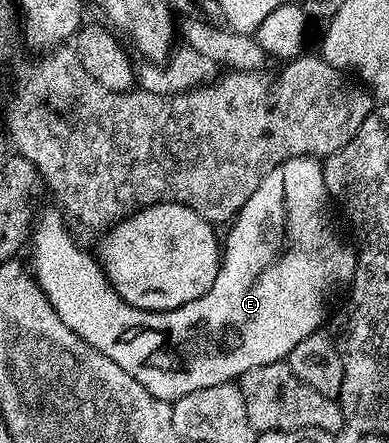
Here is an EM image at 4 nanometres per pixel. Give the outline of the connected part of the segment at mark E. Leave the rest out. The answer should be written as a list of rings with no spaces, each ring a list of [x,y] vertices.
[[[302,155],[301,157],[297,157],[296,159],[287,159],[281,165],[277,165],[273,168],[270,173],[265,176],[265,178],[261,181],[261,185],[257,185],[257,190],[253,193],[253,197],[249,197],[249,201],[245,201],[245,205],[239,210],[238,215],[235,216],[233,222],[230,224],[229,230],[231,232],[228,233],[227,239],[225,235],[225,242],[221,247],[221,258],[219,260],[219,272],[217,273],[217,277],[213,281],[213,285],[204,293],[204,295],[199,298],[197,301],[189,301],[185,305],[181,305],[177,309],[173,309],[172,311],[142,311],[141,309],[137,309],[136,307],[131,307],[123,298],[121,298],[115,290],[111,288],[111,283],[107,279],[107,274],[103,272],[103,268],[100,267],[98,258],[94,254],[91,255],[87,251],[82,251],[81,248],[78,247],[77,244],[71,240],[71,235],[67,232],[67,227],[63,224],[64,216],[60,214],[58,210],[55,211],[47,211],[38,216],[34,220],[33,230],[29,236],[29,243],[31,247],[31,263],[35,266],[35,271],[33,270],[33,278],[36,283],[38,283],[39,288],[43,290],[45,293],[45,297],[49,302],[51,302],[51,308],[57,313],[57,317],[62,321],[66,327],[71,330],[76,337],[79,339],[83,339],[87,344],[94,350],[100,351],[105,357],[109,357],[109,361],[113,361],[117,365],[121,367],[125,371],[125,373],[129,373],[129,377],[133,377],[150,395],[153,397],[157,397],[158,399],[165,399],[168,401],[174,401],[176,399],[180,399],[181,397],[185,397],[185,393],[197,393],[197,389],[209,389],[209,385],[221,385],[222,383],[229,383],[232,381],[238,381],[242,379],[244,373],[246,373],[249,369],[253,369],[254,367],[260,367],[261,365],[269,365],[270,363],[277,363],[283,360],[286,360],[287,354],[290,353],[293,349],[297,349],[297,344],[301,341],[305,341],[305,337],[309,337],[309,333],[313,333],[314,331],[320,330],[324,326],[323,324],[323,314],[327,311],[327,298],[330,297],[331,294],[334,293],[335,290],[338,289],[339,286],[350,284],[351,280],[355,277],[355,261],[357,258],[357,251],[354,246],[346,247],[345,244],[342,243],[341,240],[335,236],[335,231],[331,228],[331,223],[327,220],[327,203],[329,204],[329,196],[327,193],[327,186],[325,185],[325,181],[323,180],[323,165],[322,162],[318,158],[308,157]]]

